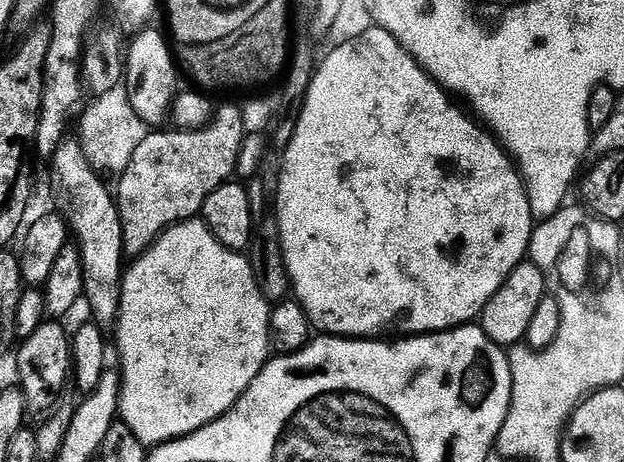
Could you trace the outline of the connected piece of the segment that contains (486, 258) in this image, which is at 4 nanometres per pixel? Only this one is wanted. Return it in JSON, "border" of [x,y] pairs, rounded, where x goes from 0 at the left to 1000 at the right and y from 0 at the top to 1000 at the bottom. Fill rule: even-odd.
{"border":[[[593,63],[546,93],[513,139],[511,152],[508,143],[500,158],[498,188],[482,223],[486,240],[481,247],[478,240],[473,284],[450,338],[444,400],[439,405],[438,461],[447,487],[463,619],[471,652],[489,675],[494,697],[518,727],[601,736],[609,727],[663,727],[728,714],[731,706],[760,699],[772,682],[780,652],[806,621],[822,580],[846,556],[851,506],[857,500],[861,476],[851,465],[838,379],[800,301],[740,227],[736,232],[723,221],[729,219],[724,206],[673,143],[651,100],[644,100],[622,65]],[[659,489],[774,489],[774,550],[768,550],[768,532],[716,532],[716,498],[659,498]]]}

